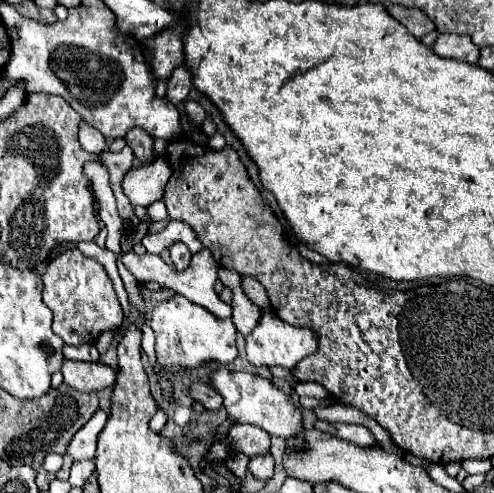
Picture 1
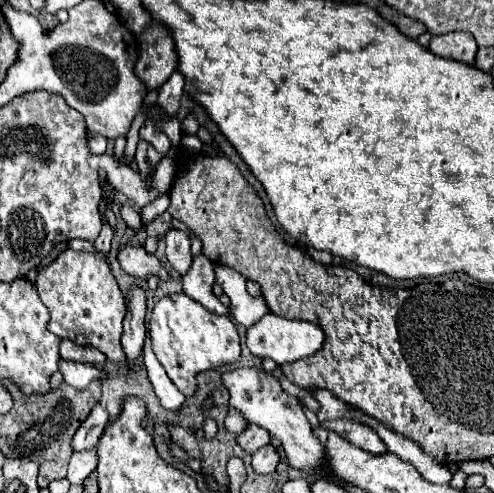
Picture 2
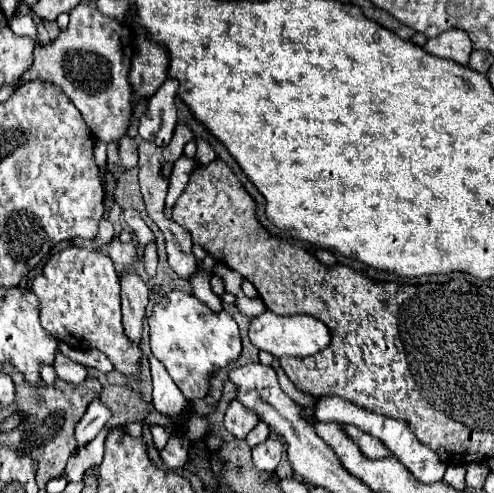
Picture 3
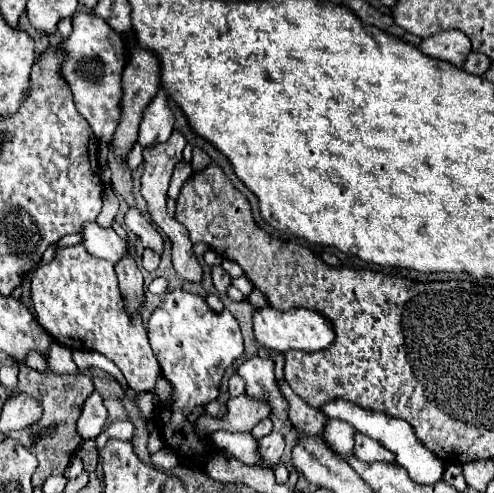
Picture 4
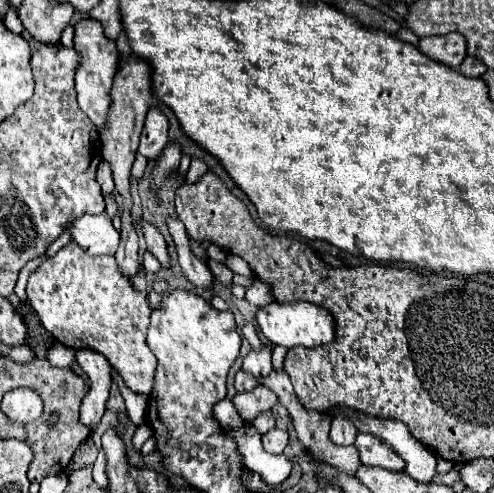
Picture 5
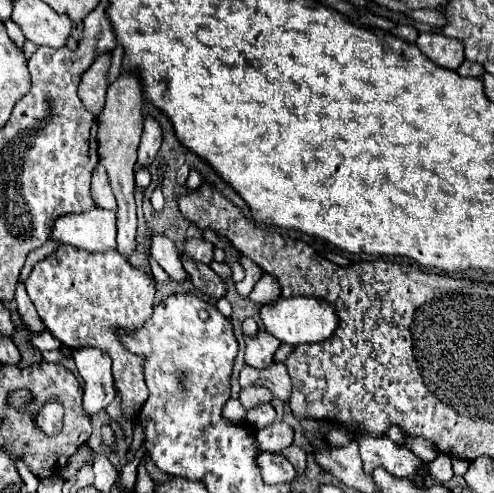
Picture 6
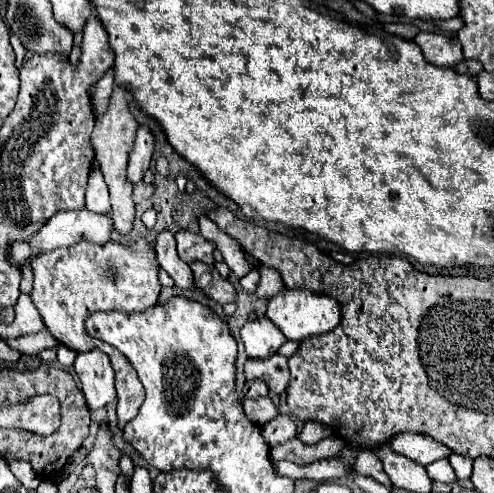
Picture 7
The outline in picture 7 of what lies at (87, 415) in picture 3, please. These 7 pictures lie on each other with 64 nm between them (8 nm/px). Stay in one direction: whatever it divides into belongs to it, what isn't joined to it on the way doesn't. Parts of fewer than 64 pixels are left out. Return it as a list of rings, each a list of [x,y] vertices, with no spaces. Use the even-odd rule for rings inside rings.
[[[80,352],[74,370],[90,410],[98,410],[116,398],[114,372],[104,352]]]

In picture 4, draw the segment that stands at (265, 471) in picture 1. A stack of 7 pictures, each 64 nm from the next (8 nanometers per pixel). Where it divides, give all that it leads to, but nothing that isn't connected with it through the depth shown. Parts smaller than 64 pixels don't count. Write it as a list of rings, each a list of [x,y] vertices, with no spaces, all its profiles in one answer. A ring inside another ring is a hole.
[[[270,432],[260,440],[260,456],[268,462],[274,464],[280,460],[284,450],[284,436],[280,432]]]

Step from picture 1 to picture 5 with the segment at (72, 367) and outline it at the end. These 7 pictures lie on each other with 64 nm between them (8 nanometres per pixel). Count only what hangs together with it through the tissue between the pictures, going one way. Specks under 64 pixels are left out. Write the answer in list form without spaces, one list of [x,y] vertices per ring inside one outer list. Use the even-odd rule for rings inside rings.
[[[56,342],[48,352],[48,362],[58,368],[68,368],[74,362],[74,350]]]

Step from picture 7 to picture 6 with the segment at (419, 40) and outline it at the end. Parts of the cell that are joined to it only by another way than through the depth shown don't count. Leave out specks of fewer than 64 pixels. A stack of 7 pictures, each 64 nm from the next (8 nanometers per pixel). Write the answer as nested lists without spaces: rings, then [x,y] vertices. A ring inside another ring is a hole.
[[[424,32],[418,36],[416,46],[422,50],[424,56],[428,56],[434,64],[442,68],[456,70],[464,62],[464,48],[460,40],[448,38],[438,32]]]

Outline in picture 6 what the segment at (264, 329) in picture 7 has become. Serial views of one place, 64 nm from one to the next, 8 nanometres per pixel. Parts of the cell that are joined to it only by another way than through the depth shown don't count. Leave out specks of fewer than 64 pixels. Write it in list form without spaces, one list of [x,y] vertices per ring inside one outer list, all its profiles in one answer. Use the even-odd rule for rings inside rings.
[[[272,334],[244,336],[244,340],[246,340],[246,364],[250,364],[254,368],[264,368],[264,364],[272,364],[274,352],[282,344]]]

